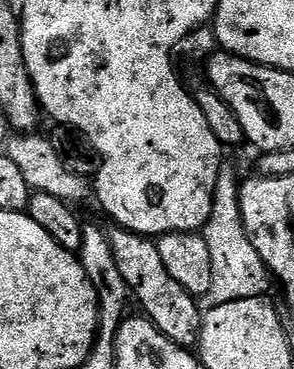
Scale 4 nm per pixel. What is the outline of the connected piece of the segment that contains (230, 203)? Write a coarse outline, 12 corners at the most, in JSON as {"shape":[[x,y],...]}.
{"shape":[[222,158],[211,217],[204,313],[269,292],[242,223],[239,161]]}

